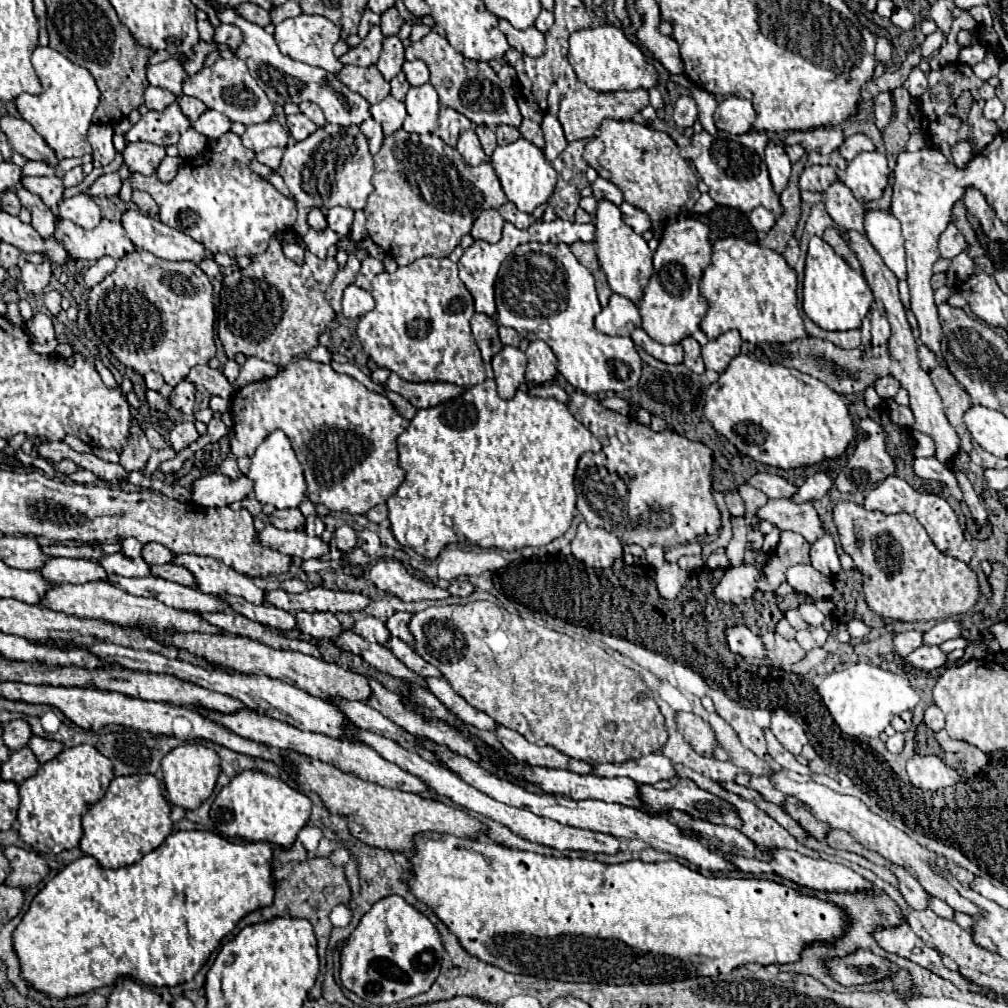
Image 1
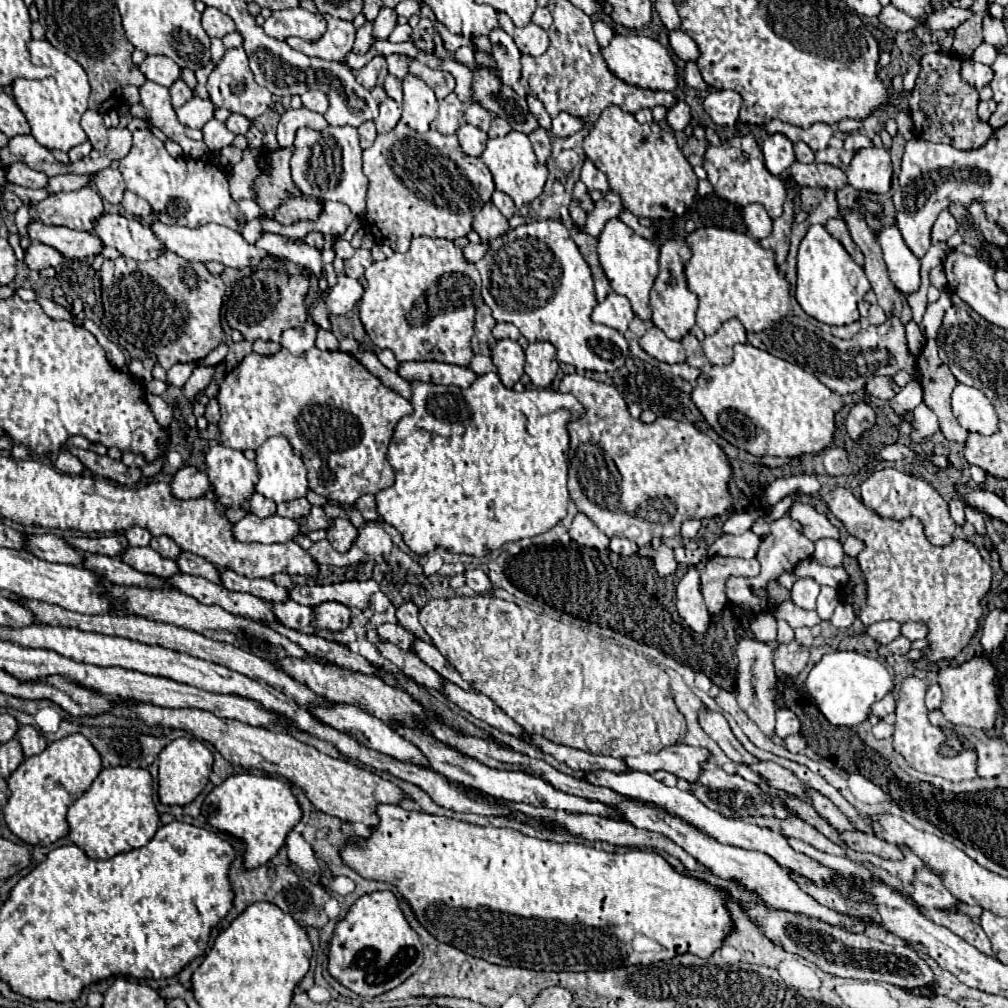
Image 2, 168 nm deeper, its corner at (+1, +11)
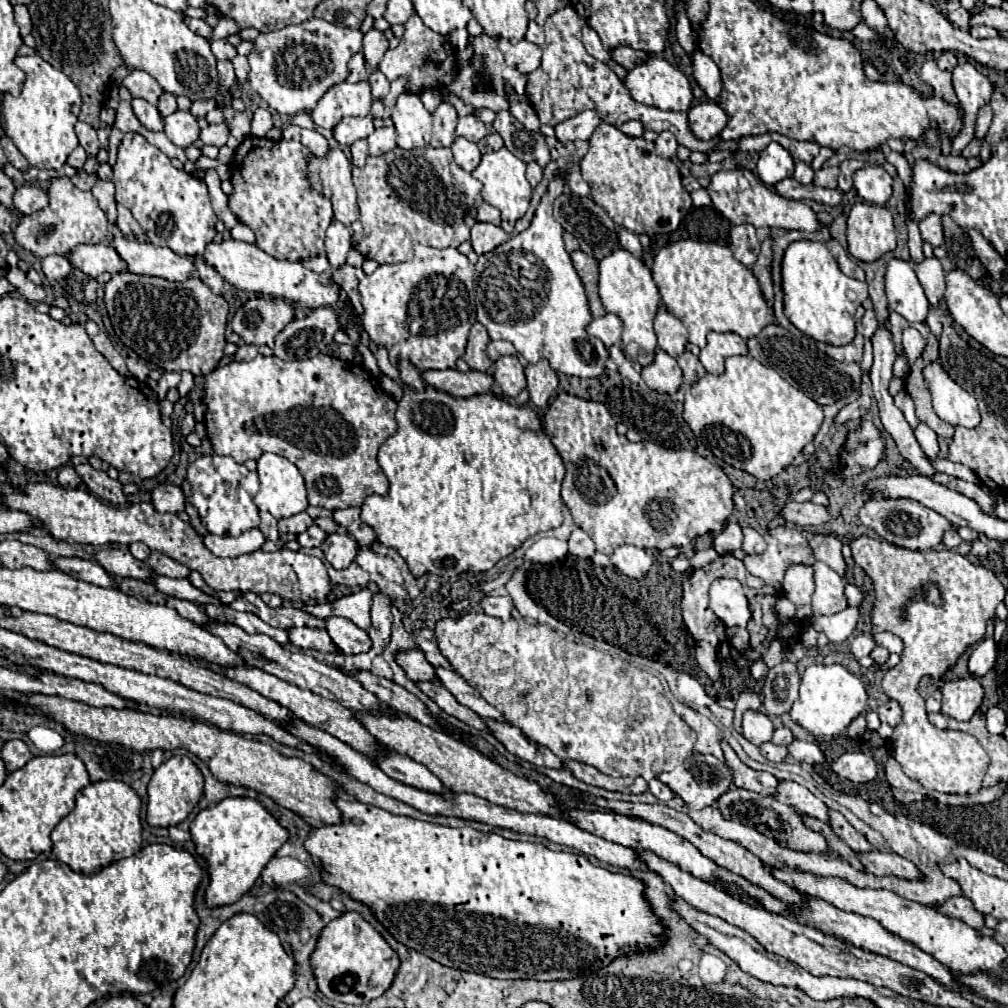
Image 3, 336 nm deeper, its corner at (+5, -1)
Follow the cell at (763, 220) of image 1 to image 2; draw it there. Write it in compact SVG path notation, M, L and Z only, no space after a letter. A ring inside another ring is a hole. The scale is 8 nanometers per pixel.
M760 203L746 205L744 211L742 211L742 215L744 215L744 223L746 223L748 231L756 239L762 239L762 237L770 235L770 231L772 231L772 219L770 219L768 211Z

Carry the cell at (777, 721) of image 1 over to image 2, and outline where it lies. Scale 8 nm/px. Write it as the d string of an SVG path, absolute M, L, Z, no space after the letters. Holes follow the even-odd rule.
M778 709L776 713L776 735L786 739L800 731L800 721L790 709Z

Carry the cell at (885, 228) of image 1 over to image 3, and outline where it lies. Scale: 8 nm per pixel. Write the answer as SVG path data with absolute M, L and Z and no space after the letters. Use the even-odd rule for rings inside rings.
M892 259L886 271L886 295L890 311L900 313L910 323L924 323L930 311L928 299L910 261Z

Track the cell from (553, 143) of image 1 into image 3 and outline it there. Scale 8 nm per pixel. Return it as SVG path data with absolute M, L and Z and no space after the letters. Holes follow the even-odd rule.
M584 111L578 113L576 117L556 125L556 137L558 141L576 141L576 139L590 139L594 129L602 123L602 117L596 117L596 113L592 111Z

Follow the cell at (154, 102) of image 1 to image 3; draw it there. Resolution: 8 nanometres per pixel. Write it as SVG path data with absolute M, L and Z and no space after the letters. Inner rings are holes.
M132 99L132 109L134 109L138 121L146 129L150 129L150 131L162 131L164 123L162 123L162 117L160 117L160 113L158 113L158 109L154 105L150 105L144 99Z

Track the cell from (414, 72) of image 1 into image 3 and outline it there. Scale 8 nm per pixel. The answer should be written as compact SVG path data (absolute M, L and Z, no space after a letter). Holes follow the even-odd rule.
M372 71L372 73L368 75L368 83L370 83L370 91L372 91L372 97L374 97L374 99L384 97L384 95L388 93L388 89L390 89L388 79L386 79L384 73L380 73L380 71Z

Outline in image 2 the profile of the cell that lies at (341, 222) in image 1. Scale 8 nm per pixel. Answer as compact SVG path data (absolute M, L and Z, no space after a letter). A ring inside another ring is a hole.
M326 201L324 211L318 217L318 221L302 221L292 227L282 227L276 221L264 219L264 229L274 231L274 233L284 233L290 237L304 237L310 231L322 231L322 233L332 233L332 235L340 237L346 231L346 227L352 223L352 219L354 219L354 215L344 203Z

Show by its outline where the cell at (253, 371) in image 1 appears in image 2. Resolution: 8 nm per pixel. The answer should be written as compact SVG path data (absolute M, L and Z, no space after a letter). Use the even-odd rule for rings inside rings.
M256 341L254 343L254 353L260 353L260 355L272 355L272 353L278 353L282 345L278 343L268 343L268 341Z

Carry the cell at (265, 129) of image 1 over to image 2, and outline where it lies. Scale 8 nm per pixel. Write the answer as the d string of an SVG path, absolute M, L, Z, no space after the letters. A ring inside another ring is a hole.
M232 113L226 121L226 127L234 133L234 135L246 135L250 131L250 127L254 125L252 119L244 117L244 115L238 115L238 113Z

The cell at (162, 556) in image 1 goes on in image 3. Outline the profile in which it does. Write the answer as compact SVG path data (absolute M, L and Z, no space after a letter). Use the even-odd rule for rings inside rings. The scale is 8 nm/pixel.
M152 551L146 563L152 567L156 575L166 575L166 577L176 577L176 579L190 575L190 569L186 565L180 565L174 559L170 559L168 555L158 553L158 551Z

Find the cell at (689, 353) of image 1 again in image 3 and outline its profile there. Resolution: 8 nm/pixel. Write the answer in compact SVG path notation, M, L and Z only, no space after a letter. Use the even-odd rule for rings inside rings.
M684 351L684 353L678 357L678 365L680 365L682 373L684 373L684 383L686 383L686 385L696 383L696 381L706 373L704 365L700 363L700 359L698 359L696 355L692 355L690 351Z

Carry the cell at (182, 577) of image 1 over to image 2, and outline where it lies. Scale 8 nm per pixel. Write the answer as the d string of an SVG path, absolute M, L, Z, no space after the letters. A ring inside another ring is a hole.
M182 551L180 557L176 559L176 563L178 563L178 569L182 573L200 575L200 577L212 581L212 583L220 583L220 577L218 577L216 567L210 561L206 561L204 557L198 557L198 555L190 553L190 551Z

